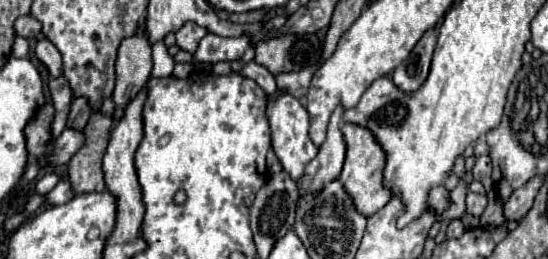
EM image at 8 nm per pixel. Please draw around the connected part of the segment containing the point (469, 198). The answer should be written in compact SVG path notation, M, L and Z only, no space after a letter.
M468 192L466 194L466 212L468 214L482 216L486 204L488 204L488 198L484 194L474 194L474 192Z

